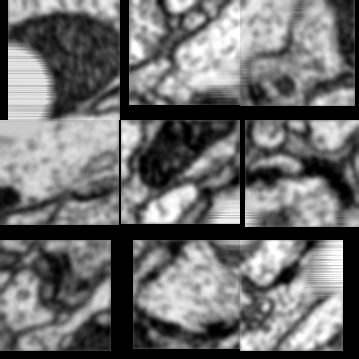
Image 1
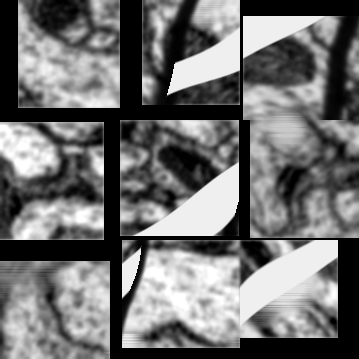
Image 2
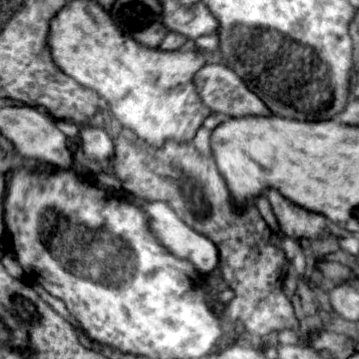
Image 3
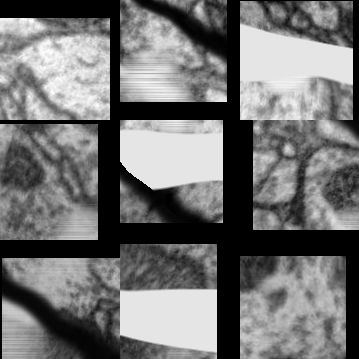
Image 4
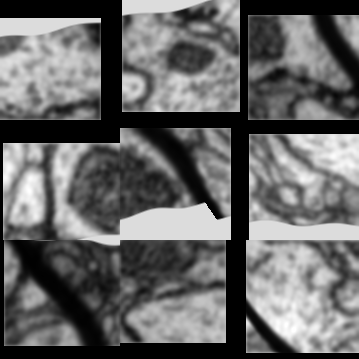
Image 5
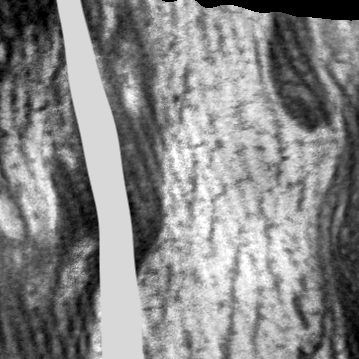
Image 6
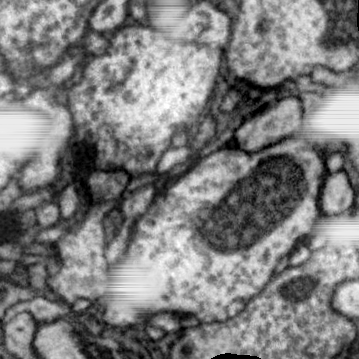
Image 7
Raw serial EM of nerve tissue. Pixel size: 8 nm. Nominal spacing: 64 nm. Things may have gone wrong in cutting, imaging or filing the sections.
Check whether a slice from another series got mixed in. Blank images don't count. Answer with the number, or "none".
6

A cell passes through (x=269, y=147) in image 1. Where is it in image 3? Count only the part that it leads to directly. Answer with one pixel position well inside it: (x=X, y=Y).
(x=95, y=143)

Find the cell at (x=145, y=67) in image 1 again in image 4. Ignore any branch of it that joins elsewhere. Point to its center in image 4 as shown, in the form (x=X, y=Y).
(x=117, y=273)

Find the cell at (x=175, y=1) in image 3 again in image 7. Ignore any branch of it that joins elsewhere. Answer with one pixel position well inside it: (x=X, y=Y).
(x=111, y=15)

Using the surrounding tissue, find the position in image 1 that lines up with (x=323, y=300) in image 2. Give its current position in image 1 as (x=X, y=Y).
(x=267, y=278)

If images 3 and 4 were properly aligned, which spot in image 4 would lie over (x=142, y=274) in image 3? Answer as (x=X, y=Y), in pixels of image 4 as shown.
(x=284, y=265)

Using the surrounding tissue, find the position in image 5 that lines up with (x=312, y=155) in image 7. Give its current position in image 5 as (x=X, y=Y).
(x=59, y=150)

